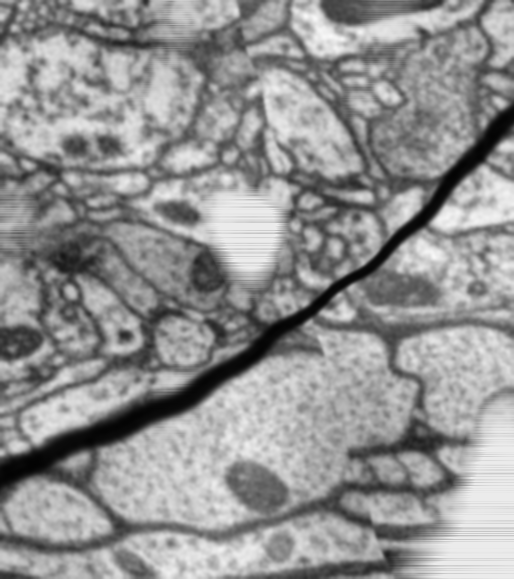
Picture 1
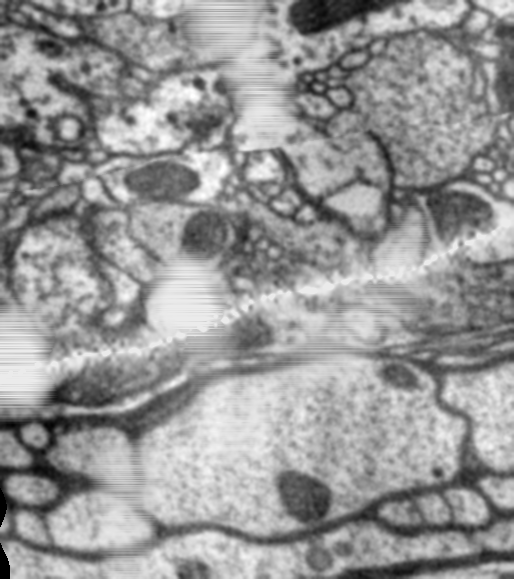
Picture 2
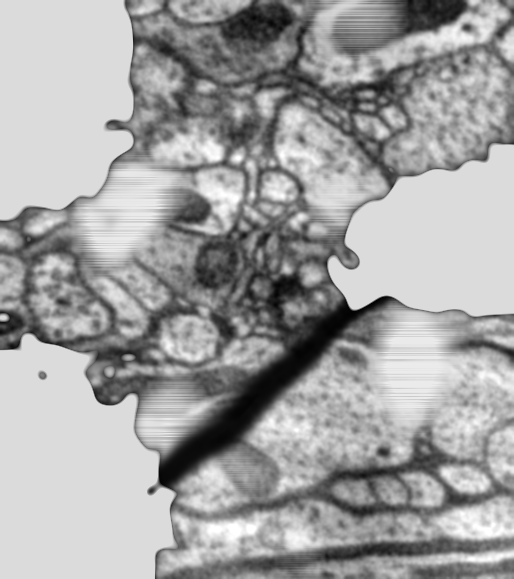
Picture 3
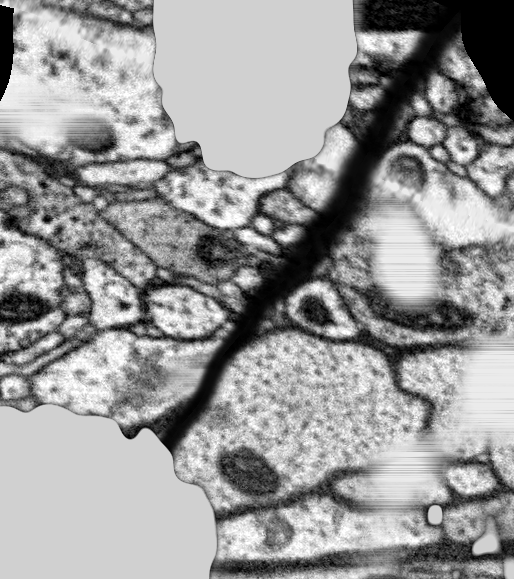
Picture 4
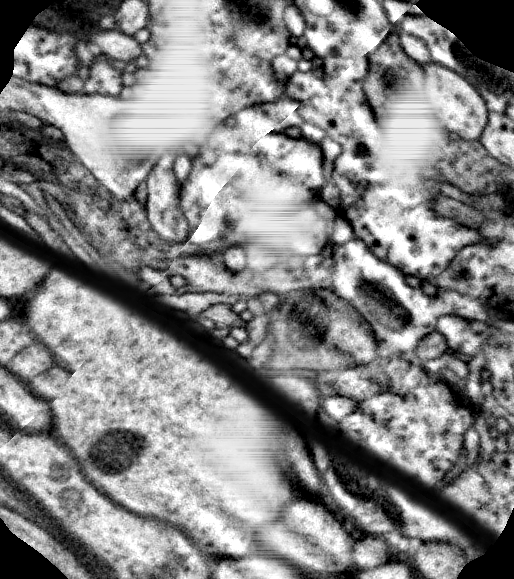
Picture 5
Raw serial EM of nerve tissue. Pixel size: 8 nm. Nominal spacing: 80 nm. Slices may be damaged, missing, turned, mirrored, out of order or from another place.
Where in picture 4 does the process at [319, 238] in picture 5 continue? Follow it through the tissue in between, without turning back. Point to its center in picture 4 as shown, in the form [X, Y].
[315, 191]

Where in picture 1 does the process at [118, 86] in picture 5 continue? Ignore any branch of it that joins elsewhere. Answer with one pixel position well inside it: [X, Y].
[503, 151]

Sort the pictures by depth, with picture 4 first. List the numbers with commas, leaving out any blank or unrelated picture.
4, 1, 3, 2, 5

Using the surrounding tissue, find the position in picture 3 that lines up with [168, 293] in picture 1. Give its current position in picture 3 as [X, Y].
[172, 285]

